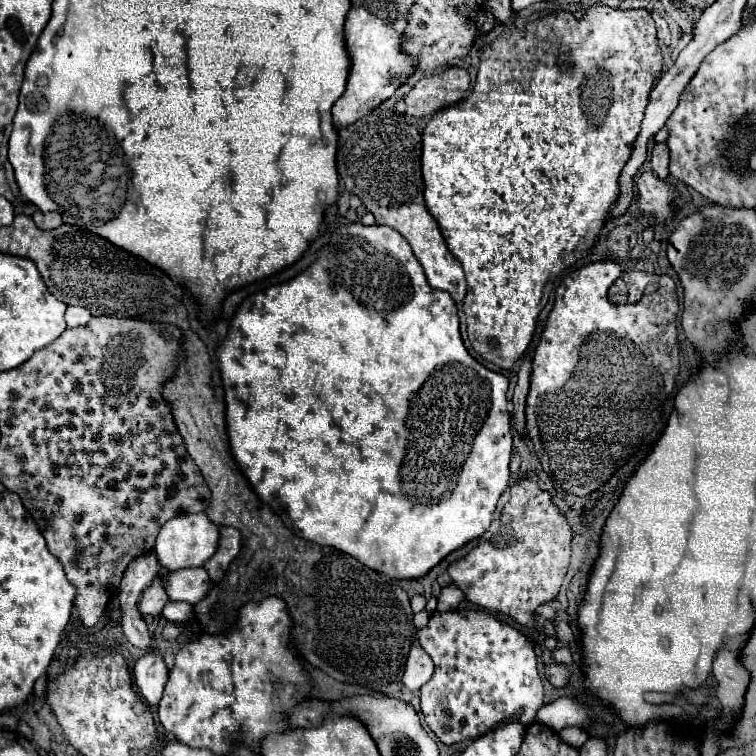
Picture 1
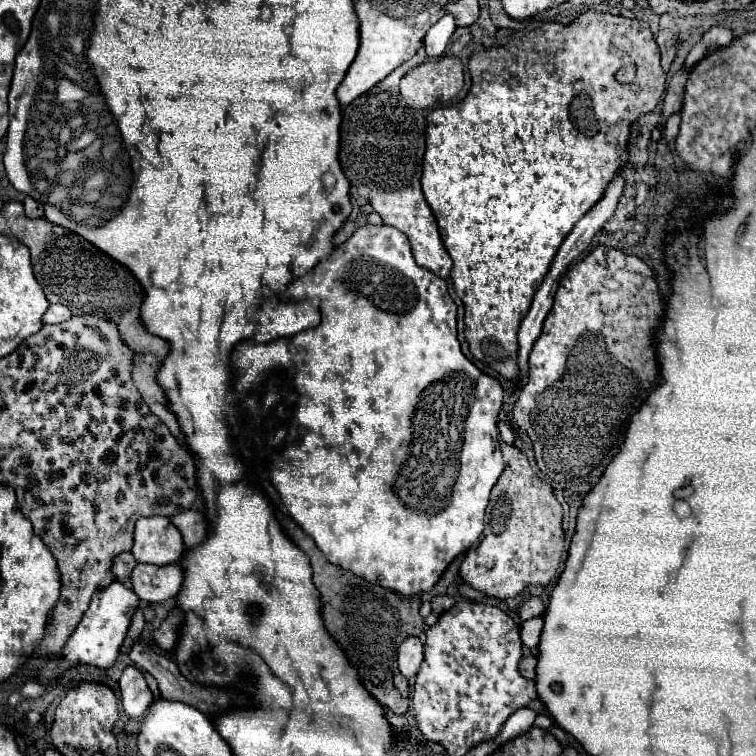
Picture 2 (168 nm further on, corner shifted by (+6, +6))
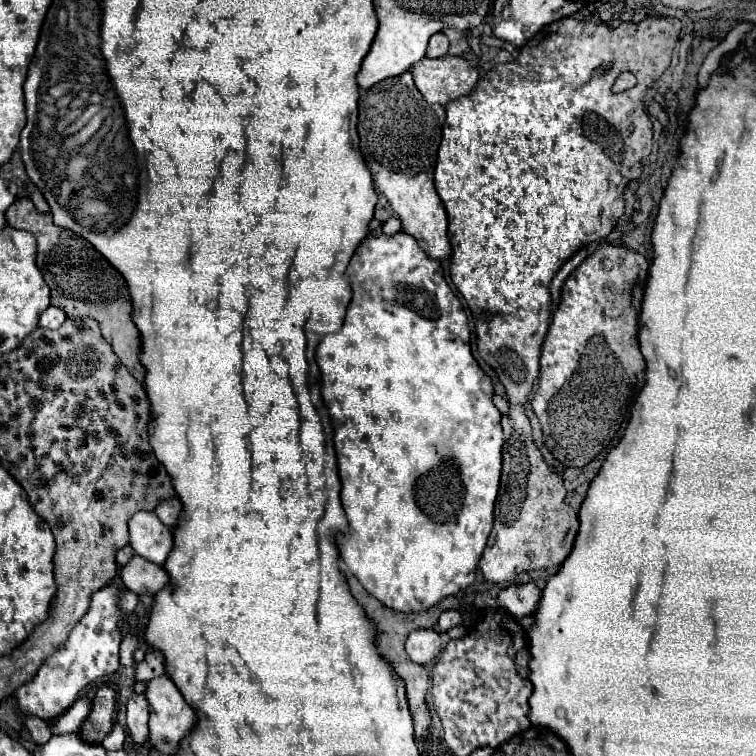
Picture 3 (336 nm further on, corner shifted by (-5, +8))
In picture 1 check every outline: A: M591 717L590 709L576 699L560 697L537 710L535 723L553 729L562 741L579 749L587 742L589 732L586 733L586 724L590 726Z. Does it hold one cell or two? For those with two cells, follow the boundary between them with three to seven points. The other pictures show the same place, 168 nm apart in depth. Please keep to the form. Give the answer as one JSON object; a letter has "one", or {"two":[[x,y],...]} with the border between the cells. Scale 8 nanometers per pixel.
{"A":{"two":[[585,728],[577,725],[567,725],[557,732]]}}

